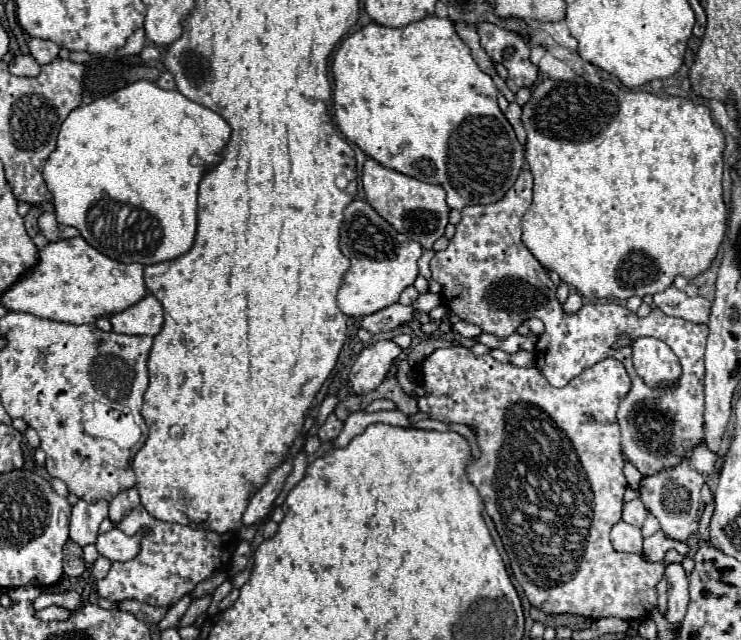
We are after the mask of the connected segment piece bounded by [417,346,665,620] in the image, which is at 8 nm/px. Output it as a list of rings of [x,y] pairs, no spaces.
[[[451,346],[451,348],[439,348],[431,356],[427,356],[419,368],[419,374],[421,374],[421,386],[427,390],[427,396],[417,398],[419,411],[429,414],[431,418],[435,418],[439,422],[459,422],[459,424],[473,426],[477,432],[477,442],[481,446],[481,458],[473,460],[469,464],[467,476],[469,476],[471,484],[479,490],[479,494],[485,502],[485,510],[497,526],[497,532],[499,532],[503,546],[505,546],[509,560],[511,560],[511,570],[513,570],[517,582],[523,586],[529,602],[535,608],[543,610],[545,614],[569,612],[569,614],[579,614],[579,616],[585,616],[591,620],[597,620],[603,616],[617,616],[623,620],[647,618],[649,610],[657,604],[657,588],[655,586],[661,580],[665,568],[661,562],[653,564],[639,554],[621,554],[621,552],[613,550],[613,546],[609,542],[609,532],[617,524],[617,520],[621,518],[623,492],[627,488],[627,480],[623,474],[625,462],[623,462],[623,454],[619,448],[619,424],[617,424],[615,412],[617,412],[619,402],[629,392],[631,380],[629,380],[625,368],[621,366],[621,362],[615,358],[605,358],[605,360],[597,362],[593,368],[589,368],[589,370],[581,372],[577,378],[573,378],[573,382],[569,382],[565,388],[555,388],[555,386],[549,386],[549,382],[545,382],[545,376],[537,368],[521,368],[521,366],[515,366],[509,362],[499,362],[491,354],[475,356],[469,348]]]

